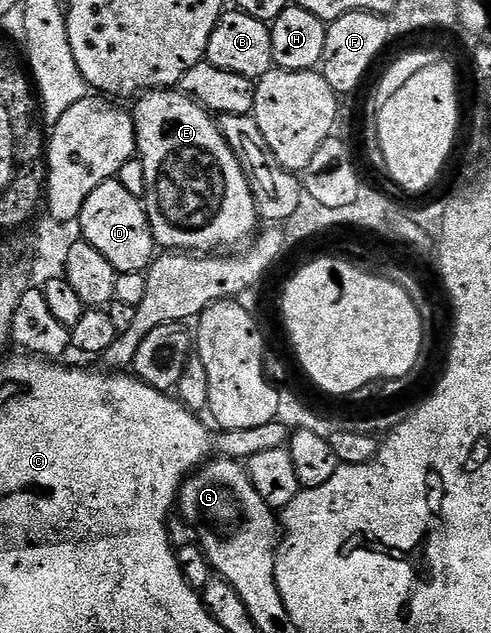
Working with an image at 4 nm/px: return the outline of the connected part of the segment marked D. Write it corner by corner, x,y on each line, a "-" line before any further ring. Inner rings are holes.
119,179
105,180
86,202
80,211
78,227
83,243
94,246
110,266
114,266
117,274
121,272
147,273
158,252
158,245
154,234
150,230
148,215
144,209
141,197
130,194
126,186
120,184

